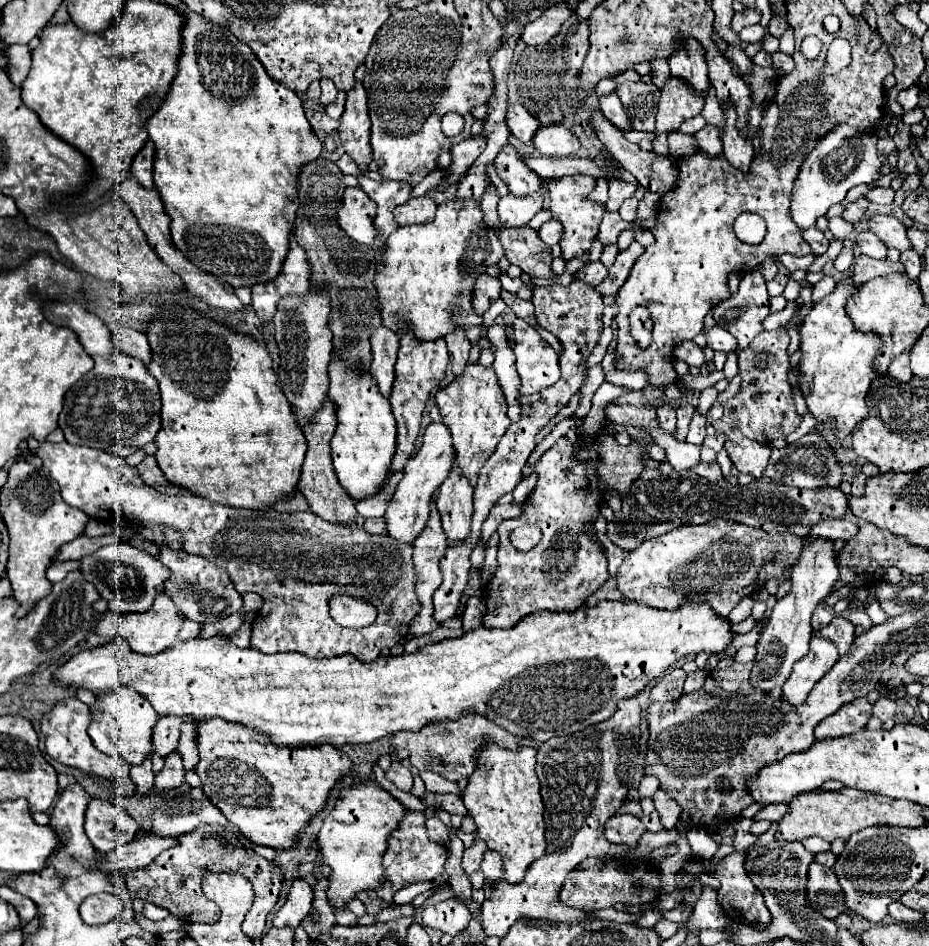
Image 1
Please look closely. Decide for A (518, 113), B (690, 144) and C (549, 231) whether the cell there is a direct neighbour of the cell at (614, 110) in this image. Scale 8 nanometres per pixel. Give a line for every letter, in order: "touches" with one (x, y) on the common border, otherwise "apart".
A: apart
B: apart
C: apart

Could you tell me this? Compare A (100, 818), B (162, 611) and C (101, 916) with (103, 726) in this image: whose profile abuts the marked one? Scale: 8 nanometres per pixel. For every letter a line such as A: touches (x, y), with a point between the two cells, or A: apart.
A: apart
B: apart
C: apart

